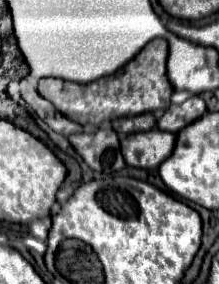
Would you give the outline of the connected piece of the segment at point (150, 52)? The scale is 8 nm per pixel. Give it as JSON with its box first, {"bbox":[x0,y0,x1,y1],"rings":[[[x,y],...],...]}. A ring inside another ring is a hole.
{"bbox":[39,38,173,124],"rings":[[[163,38],[151,40],[131,62],[121,66],[115,74],[99,78],[97,82],[77,84],[59,78],[43,78],[39,80],[39,94],[47,98],[61,114],[67,114],[73,122],[79,124],[95,124],[115,120],[121,116],[137,116],[143,112],[165,110],[171,102],[173,86],[167,80],[165,64],[167,64],[167,42]]]}

